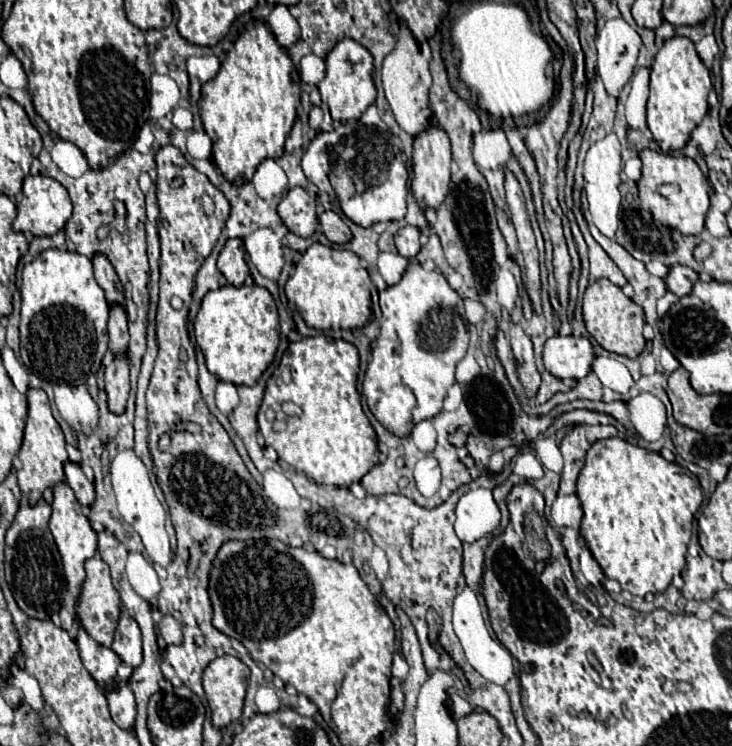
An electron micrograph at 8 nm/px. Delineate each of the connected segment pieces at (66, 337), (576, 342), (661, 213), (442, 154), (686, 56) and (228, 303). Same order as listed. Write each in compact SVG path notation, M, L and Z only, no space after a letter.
M46 250L22 272L20 358L42 380L80 386L96 374L108 350L108 302L96 284L92 260L68 250Z
M552 336L544 346L544 366L556 378L580 380L590 372L594 350L584 336Z
M650 148L640 152L642 160L642 178L638 180L640 202L646 206L654 220L668 228L676 228L682 234L700 234L704 228L704 218L710 208L708 198L708 180L704 178L698 164L688 156L670 156L660 154Z
M434 122L420 132L420 136L414 138L414 154L412 154L412 168L414 168L414 180L412 180L412 192L416 194L422 208L434 206L438 208L444 200L450 184L450 162L452 162L452 144L448 140L448 134L436 126Z
M674 36L666 40L652 64L648 98L648 128L664 152L680 150L686 146L692 130L708 112L710 90L710 72L700 60L694 42L684 36Z
M244 284L240 288L236 286L222 286L216 292L208 292L204 296L200 312L194 320L194 336L198 346L204 352L206 366L208 370L218 376L220 380L232 382L232 384L246 384L254 386L256 380L262 376L262 372L270 366L274 360L276 348L278 348L278 334L280 334L280 324L278 324L278 308L272 298L272 294L266 288L260 288L258 284Z

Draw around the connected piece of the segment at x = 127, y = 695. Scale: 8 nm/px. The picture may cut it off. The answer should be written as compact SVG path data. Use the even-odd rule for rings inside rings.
M118 680L114 684L114 688L110 688L106 692L106 698L108 698L108 704L110 704L112 720L120 728L132 728L134 718L136 718L136 700L134 700L132 690L128 688L128 684Z

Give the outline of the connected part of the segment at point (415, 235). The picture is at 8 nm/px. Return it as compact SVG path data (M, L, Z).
M404 226L396 234L396 248L402 256L414 258L420 250L420 230L416 226Z

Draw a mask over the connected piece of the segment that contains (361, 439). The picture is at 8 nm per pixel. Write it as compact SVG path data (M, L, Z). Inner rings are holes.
M324 336L316 338L302 338L298 342L292 342L288 346L288 360L290 360L290 380L284 378L270 378L264 392L264 402L258 412L258 426L268 446L272 446L278 456L294 466L298 472L304 472L308 478L312 478L318 484L336 484L336 486L350 486L352 482L360 480L376 462L378 462L378 440L376 432L366 418L360 402L360 393L357 389L358 376L361 374L358 368L358 350L344 340L326 340ZM284 400L292 400L300 404L302 418L300 420L288 420L286 418L286 432L272 432L264 412L268 408L274 408L280 414L280 404Z

